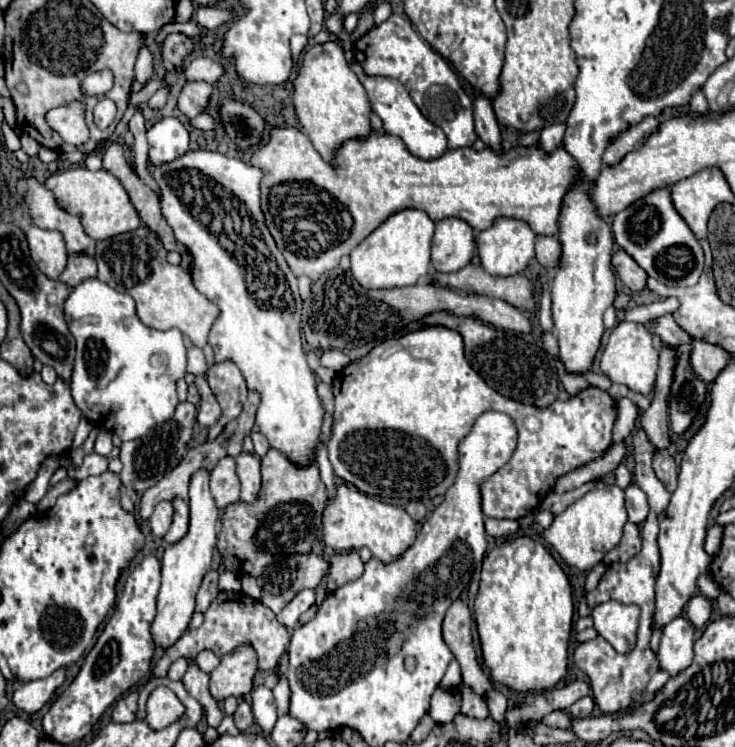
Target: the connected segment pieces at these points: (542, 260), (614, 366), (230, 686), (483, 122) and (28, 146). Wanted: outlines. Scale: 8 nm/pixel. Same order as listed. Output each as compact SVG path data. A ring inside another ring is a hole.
M538 237L536 239L536 259L544 269L554 269L560 259L560 243L556 237Z
M620 321L610 333L610 339L602 351L600 369L604 375L610 377L612 383L622 383L636 393L650 395L658 369L658 343L654 343L652 333L644 325Z
M240 645L220 659L220 665L210 673L210 695L216 701L226 697L244 697L252 691L252 679L258 671L252 645Z
M478 93L474 99L474 123L476 123L478 137L486 143L486 147L500 153L502 151L502 137L500 137L500 127L498 127L496 115L492 111L492 103Z
M26 133L20 137L20 141L22 141L22 151L24 151L24 153L28 153L30 157L36 157L36 155L38 155L38 149L40 149L40 143L38 143L38 141L34 141L34 139L32 139L30 135L26 135Z

